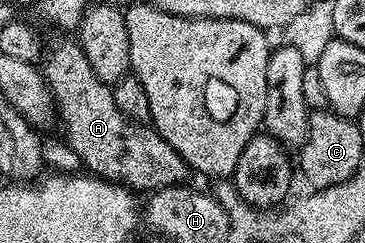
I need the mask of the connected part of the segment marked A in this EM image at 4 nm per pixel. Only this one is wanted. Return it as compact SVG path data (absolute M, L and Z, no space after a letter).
M76 41L57 42L53 50L44 55L43 77L49 85L49 95L53 97L56 117L61 117L61 126L65 129L65 142L73 149L73 154L86 166L90 175L104 178L118 184L124 184L134 192L147 190L154 192L188 183L191 177L189 165L181 159L179 152L163 140L163 136L153 129L152 125L140 126L137 122L128 122L123 111L117 107L113 99L110 83L99 80L95 76L95 68L87 60Z

